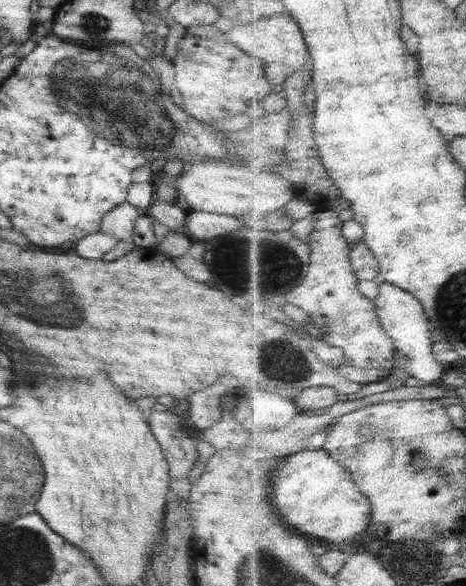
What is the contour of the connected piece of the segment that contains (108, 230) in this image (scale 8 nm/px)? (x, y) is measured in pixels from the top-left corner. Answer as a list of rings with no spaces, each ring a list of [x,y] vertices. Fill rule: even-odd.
[[[120,203],[100,219],[99,232],[115,237],[117,241],[131,241],[135,219],[140,213],[128,203]]]

